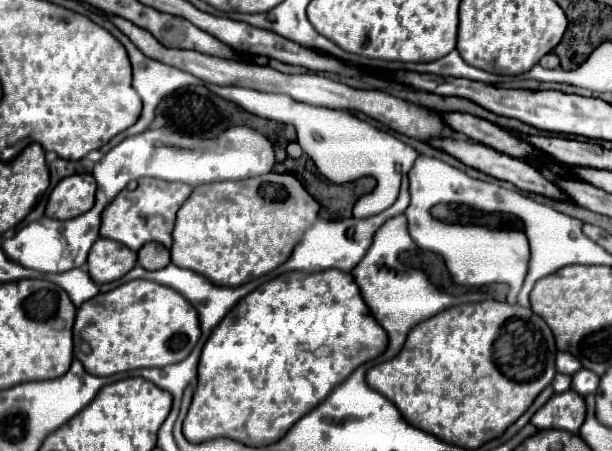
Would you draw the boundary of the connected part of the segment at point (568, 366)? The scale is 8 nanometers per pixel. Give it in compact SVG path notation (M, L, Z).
M558 352L556 356L556 370L560 374L568 374L572 376L574 372L578 372L582 366L580 366L580 360L578 358L572 358L572 354L568 352Z

